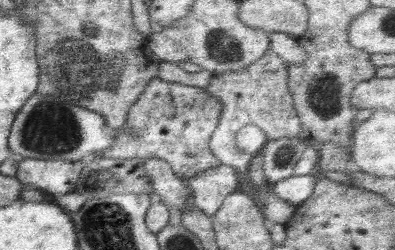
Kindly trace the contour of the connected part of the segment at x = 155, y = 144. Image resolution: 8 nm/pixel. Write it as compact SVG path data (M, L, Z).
M159 77L153 78L128 113L126 130L133 130L130 135L135 136L127 136L124 131L114 130L114 134L121 141L118 148L85 156L83 160L88 165L97 156L116 159L160 158L171 166L183 186L189 189L189 184L195 176L221 165L219 159L211 152L209 142L212 133L217 129L222 108L223 104L219 99L205 91L205 87L187 86L167 82Z

